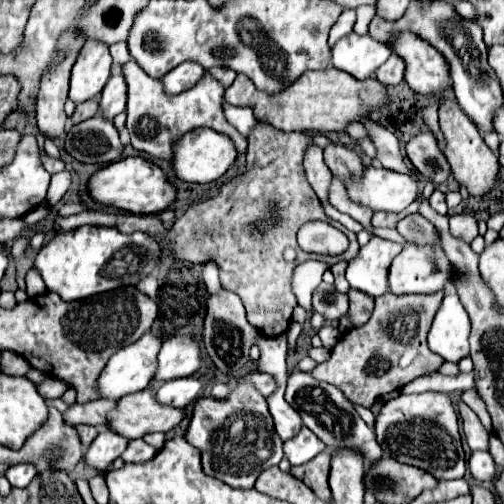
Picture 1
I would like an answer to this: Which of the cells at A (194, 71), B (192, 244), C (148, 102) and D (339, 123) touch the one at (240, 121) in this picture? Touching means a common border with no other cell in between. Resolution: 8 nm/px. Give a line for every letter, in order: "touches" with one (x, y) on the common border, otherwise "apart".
A: apart
B: touches (253, 129)
C: touches (230, 123)
D: touches (242, 106)

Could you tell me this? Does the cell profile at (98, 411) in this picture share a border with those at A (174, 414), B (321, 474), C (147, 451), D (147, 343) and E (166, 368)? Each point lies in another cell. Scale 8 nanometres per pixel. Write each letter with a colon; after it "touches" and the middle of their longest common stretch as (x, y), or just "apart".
A: touches (111, 412)
B: apart
C: apart
D: touches (109, 398)
E: apart

